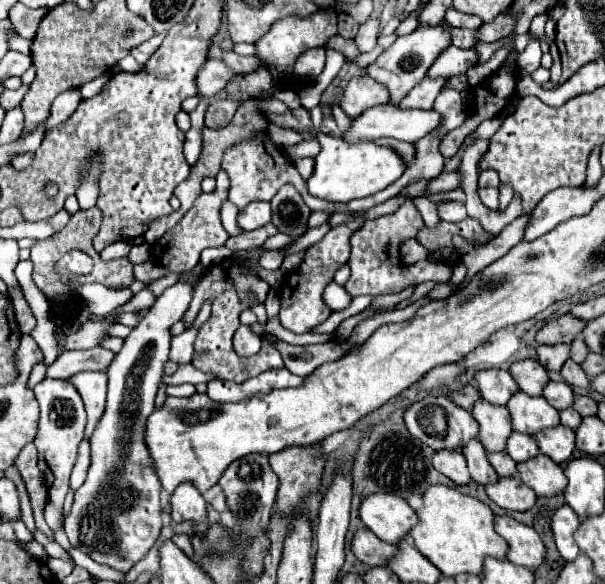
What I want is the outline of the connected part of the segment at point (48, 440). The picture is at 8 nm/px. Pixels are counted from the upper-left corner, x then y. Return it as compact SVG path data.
M41 380L35 388L35 398L41 406L41 418L39 418L39 432L35 438L35 446L39 450L41 458L41 472L47 480L47 494L49 494L49 506L45 510L45 520L51 528L59 528L59 514L63 506L63 498L69 490L69 476L71 468L77 460L77 446L81 438L85 436L85 406L81 402L81 396L77 390L73 390L73 384L67 380Z

